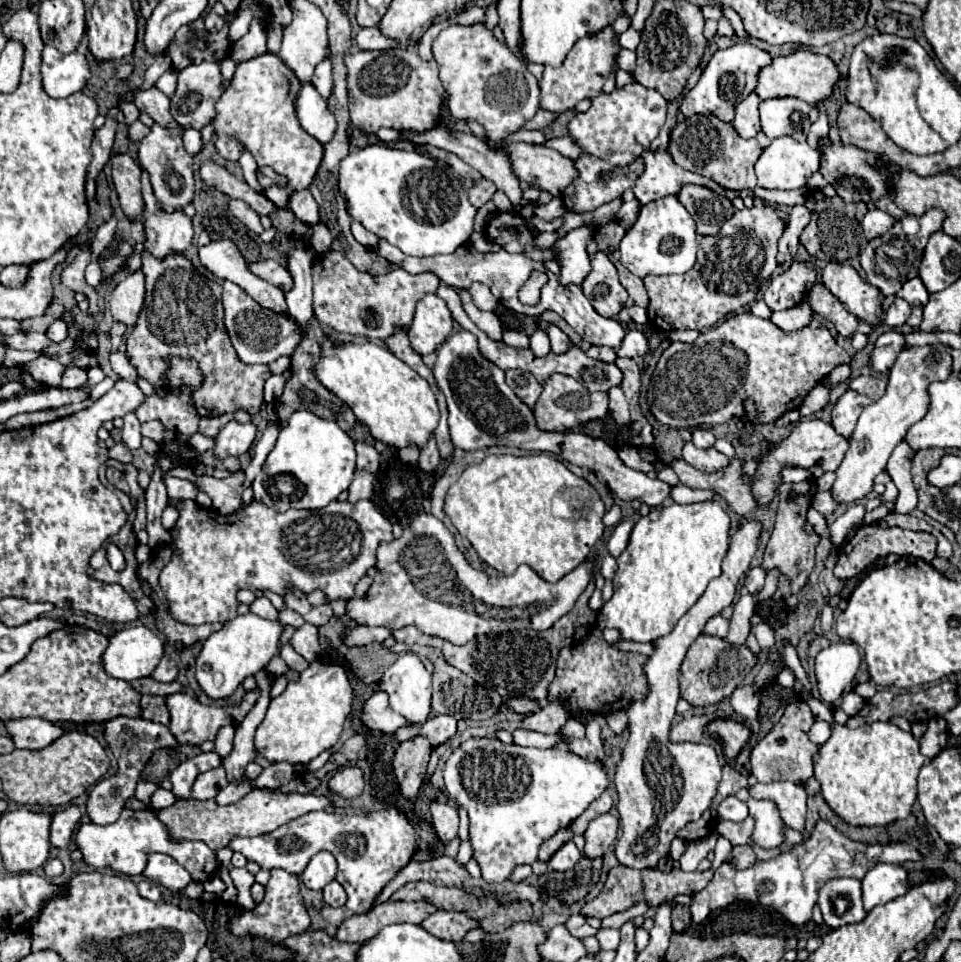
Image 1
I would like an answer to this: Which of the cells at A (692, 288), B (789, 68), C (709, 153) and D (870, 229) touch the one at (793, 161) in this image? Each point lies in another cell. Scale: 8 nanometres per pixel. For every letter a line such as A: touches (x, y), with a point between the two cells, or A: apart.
A: apart
B: apart
C: touches (754, 169)
D: apart

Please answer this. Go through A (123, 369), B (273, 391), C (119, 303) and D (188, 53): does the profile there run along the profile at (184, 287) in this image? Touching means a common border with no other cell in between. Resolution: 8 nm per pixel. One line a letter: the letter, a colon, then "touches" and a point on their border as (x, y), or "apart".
A: touches (132, 365)
B: touches (263, 388)
C: touches (144, 298)
D: apart

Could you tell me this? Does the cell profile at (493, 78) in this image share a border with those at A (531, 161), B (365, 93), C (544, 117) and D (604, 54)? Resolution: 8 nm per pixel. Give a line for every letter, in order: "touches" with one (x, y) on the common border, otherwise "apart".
A: touches (495, 141)
B: touches (438, 74)
C: touches (531, 118)
D: touches (539, 94)

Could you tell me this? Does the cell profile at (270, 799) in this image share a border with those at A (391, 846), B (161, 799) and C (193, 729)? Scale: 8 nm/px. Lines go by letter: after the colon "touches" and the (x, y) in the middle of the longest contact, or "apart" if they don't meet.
A: touches (279, 826)
B: touches (164, 807)
C: apart

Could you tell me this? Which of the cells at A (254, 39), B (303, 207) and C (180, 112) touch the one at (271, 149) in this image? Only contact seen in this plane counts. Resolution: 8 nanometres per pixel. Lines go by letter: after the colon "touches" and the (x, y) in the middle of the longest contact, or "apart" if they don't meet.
A: touches (252, 57)
B: touches (293, 191)
C: touches (214, 106)

